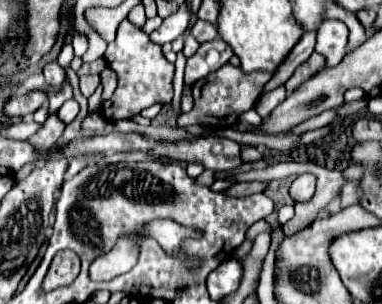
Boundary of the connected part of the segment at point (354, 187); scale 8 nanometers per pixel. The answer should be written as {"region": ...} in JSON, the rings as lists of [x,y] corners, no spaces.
{"region":[[[359,181],[345,183],[339,191],[339,199],[341,199],[341,207],[349,207],[349,205],[359,203]]]}

